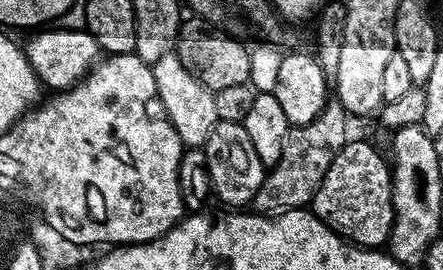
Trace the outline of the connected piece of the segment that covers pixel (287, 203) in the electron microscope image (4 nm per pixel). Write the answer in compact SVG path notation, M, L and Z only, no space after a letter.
M332 98L314 122L289 127L288 137L282 146L282 158L278 158L278 162L265 171L264 181L262 186L258 186L258 194L254 194L251 207L260 214L308 208L326 178L326 170L330 170L334 158L350 139L348 120L349 112L340 105L339 100Z

